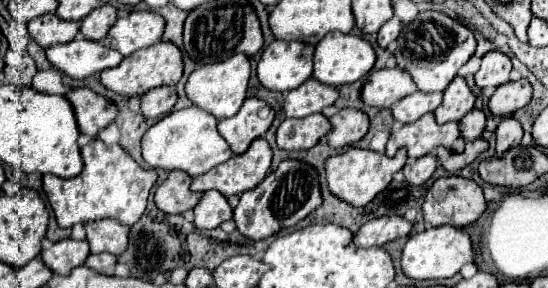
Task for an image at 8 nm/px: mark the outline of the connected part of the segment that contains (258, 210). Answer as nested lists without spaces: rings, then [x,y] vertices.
[[[282,160],[280,166],[266,174],[266,178],[252,190],[240,196],[240,204],[234,210],[234,222],[238,230],[250,240],[264,240],[274,236],[282,228],[296,226],[312,210],[322,204],[318,170],[302,160]]]

